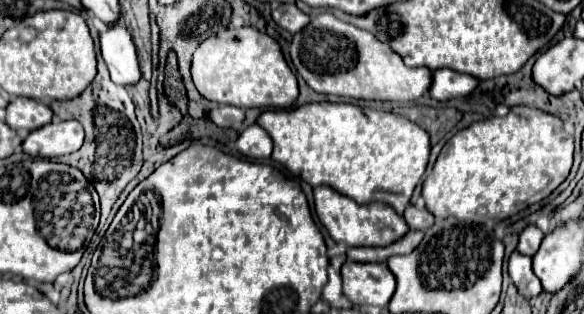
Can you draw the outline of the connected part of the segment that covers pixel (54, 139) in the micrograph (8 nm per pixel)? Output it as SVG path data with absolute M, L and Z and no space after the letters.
M54 121L36 131L32 131L22 149L30 157L54 159L74 153L84 143L84 127L78 121Z

